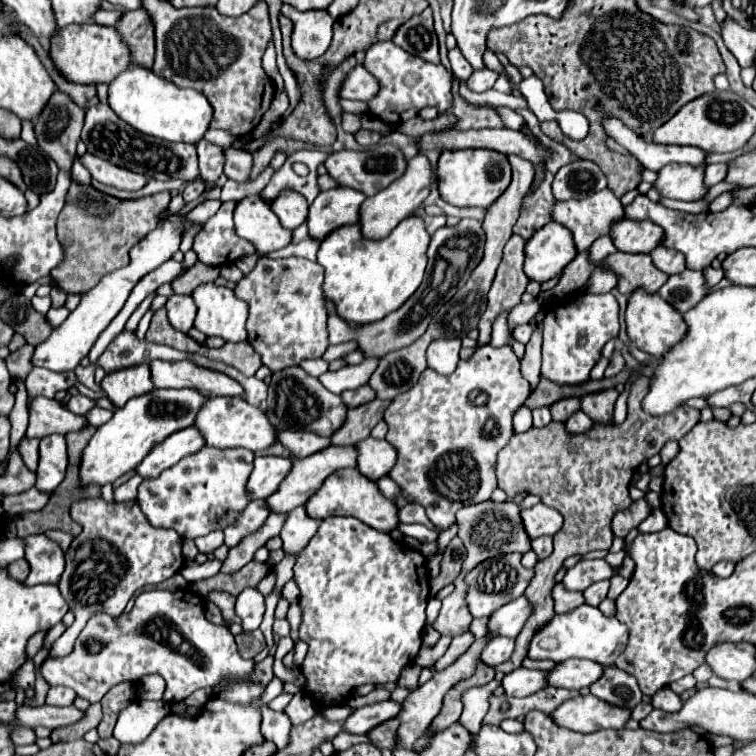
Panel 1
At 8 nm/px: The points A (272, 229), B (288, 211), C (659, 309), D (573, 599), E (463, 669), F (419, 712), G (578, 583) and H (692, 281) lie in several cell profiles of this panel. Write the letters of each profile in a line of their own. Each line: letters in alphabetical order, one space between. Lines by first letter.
A
B
C
D
E F
G
H

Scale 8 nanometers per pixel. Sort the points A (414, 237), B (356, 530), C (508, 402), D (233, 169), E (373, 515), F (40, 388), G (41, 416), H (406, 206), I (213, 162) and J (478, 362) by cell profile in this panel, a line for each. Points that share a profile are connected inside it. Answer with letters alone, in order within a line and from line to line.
A
B
C J
D
E
F
G
H
I

